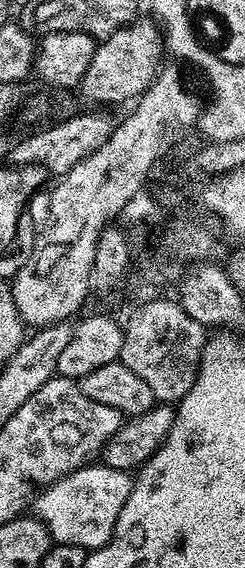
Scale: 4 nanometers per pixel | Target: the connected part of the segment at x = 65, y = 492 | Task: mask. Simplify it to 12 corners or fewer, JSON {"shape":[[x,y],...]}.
{"shape":[[77,468],[32,501],[56,543],[113,536],[134,477]]}

